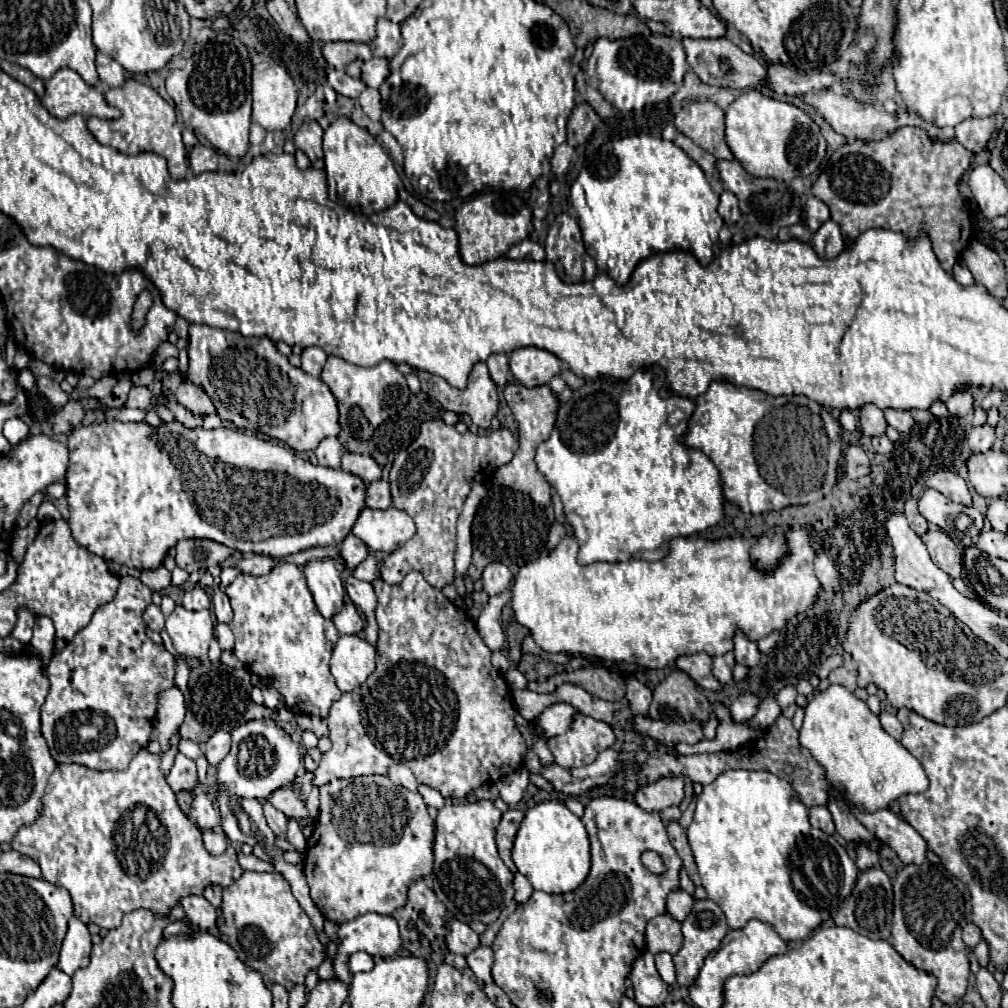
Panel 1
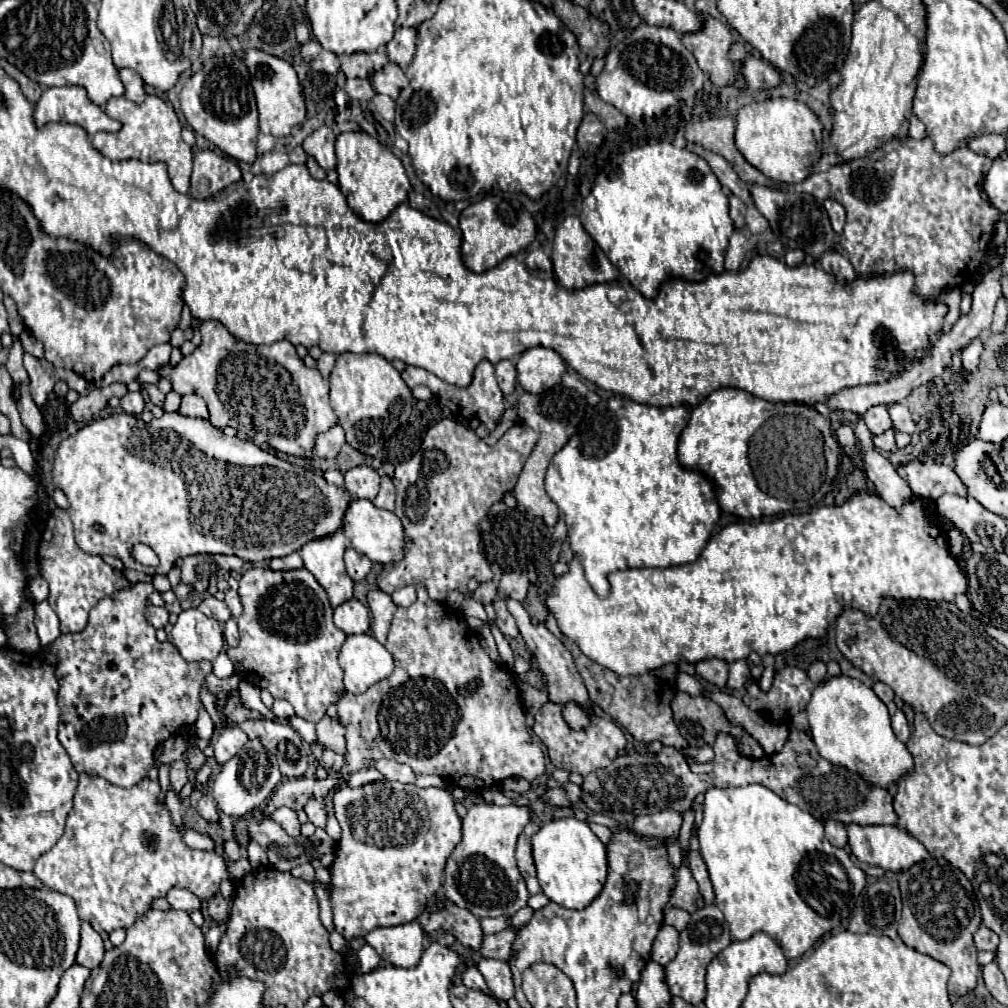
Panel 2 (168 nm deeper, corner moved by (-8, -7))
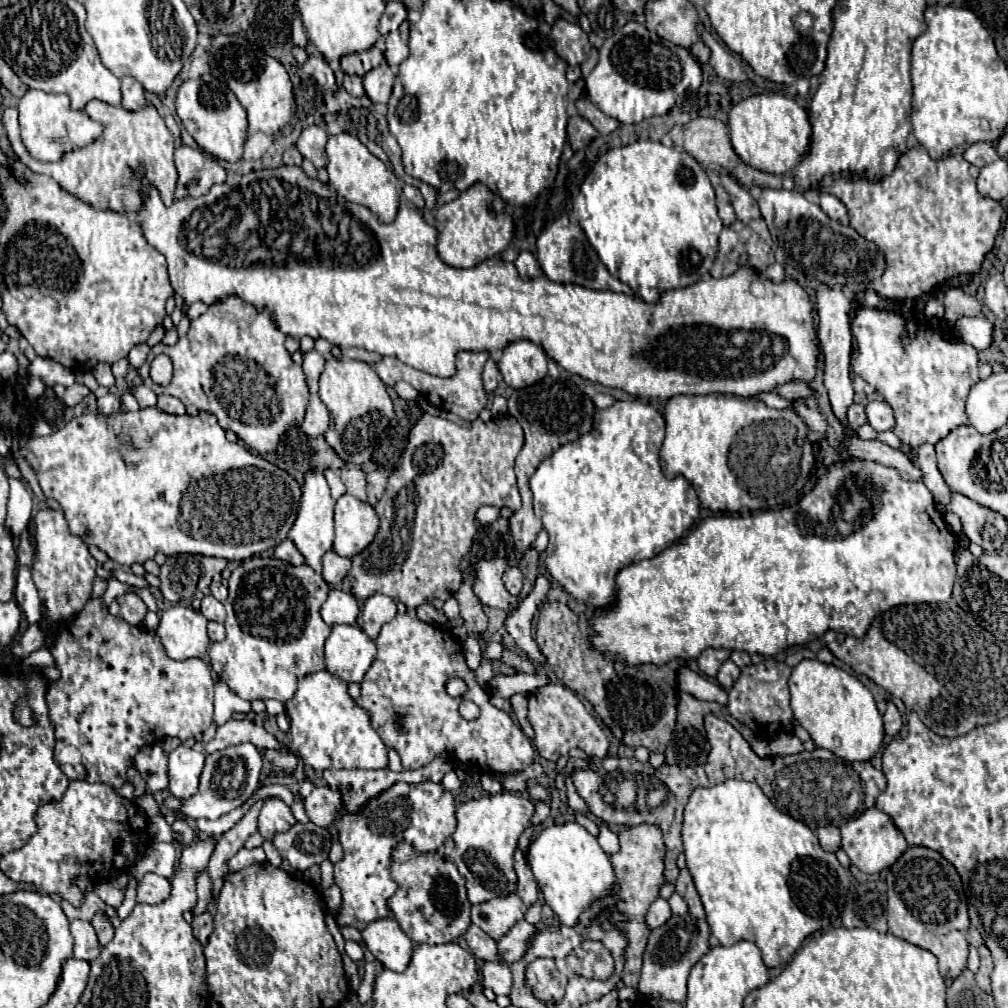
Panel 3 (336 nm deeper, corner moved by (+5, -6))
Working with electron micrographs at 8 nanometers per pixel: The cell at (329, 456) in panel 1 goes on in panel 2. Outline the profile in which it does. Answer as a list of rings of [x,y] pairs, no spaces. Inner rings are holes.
[[[337,425],[337,427],[333,427],[333,429],[329,429],[317,437],[313,455],[319,459],[333,459],[341,451],[343,445],[345,445],[345,433]]]

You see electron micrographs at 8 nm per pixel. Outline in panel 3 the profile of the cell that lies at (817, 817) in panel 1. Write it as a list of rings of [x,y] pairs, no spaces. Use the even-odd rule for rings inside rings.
[[[824,826],[818,828],[818,840],[820,846],[828,852],[836,852],[840,848],[840,830],[836,826]]]

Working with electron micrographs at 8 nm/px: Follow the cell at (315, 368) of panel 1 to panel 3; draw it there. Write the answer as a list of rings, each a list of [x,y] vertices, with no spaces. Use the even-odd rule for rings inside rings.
[[[316,350],[304,352],[302,356],[304,356],[302,370],[304,370],[304,374],[306,374],[306,380],[308,380],[308,384],[310,384],[312,388],[316,388],[318,378],[320,378],[320,374],[322,374],[322,370],[324,370],[324,362],[326,362],[326,360],[324,360],[324,356],[318,354]]]

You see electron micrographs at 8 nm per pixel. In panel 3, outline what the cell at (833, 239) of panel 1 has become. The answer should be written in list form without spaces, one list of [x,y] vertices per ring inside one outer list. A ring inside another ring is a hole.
[[[826,284],[818,288],[818,314],[820,314],[820,330],[818,338],[822,344],[822,352],[826,358],[824,368],[824,386],[828,390],[832,408],[836,418],[846,426],[846,408],[852,404],[854,390],[852,390],[852,378],[850,378],[850,354],[852,354],[852,332],[850,332],[850,300],[844,296],[842,290],[832,290]]]

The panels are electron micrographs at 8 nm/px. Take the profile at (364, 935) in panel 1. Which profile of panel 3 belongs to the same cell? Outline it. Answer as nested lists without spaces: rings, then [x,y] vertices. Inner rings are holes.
[[[378,918],[376,922],[370,922],[364,928],[362,938],[368,950],[374,954],[374,958],[382,962],[384,968],[404,972],[410,964],[414,944],[400,930],[400,924],[394,918]]]

